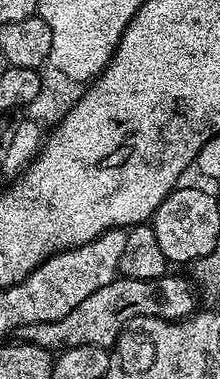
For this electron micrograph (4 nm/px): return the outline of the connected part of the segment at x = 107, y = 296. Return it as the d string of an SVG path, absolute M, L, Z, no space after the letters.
M173 272L155 280L135 280L134 278L116 277L111 284L91 292L87 300L82 300L76 308L71 308L63 320L47 320L39 324L27 324L19 327L16 337L23 342L30 342L50 352L60 352L80 346L112 347L119 332L135 316L155 316L176 322L188 318L199 306L199 290L188 277L180 278Z

